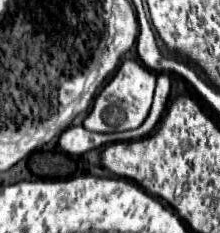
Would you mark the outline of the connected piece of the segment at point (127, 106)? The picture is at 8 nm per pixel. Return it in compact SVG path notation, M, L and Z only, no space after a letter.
M125 60L119 66L117 74L107 82L107 86L95 98L91 112L83 120L83 126L89 132L121 132L141 126L151 108L155 76L157 74L153 74L153 70L145 70L145 66L139 64L137 60Z

